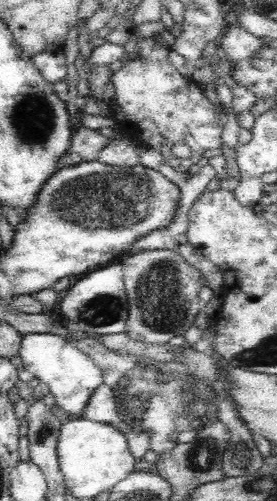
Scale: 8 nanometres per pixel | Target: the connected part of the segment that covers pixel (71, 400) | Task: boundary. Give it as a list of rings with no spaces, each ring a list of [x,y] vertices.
[[[41,332],[23,334],[18,363],[48,385],[56,405],[67,411],[70,419],[84,417],[89,397],[103,383],[103,374],[97,364],[62,335]]]

